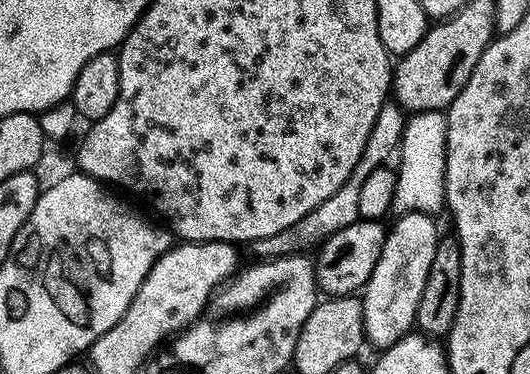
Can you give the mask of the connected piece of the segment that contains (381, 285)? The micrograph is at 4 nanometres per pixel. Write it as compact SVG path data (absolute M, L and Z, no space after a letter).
M403 213L390 225L382 253L360 297L365 342L383 351L415 326L418 302L437 250L440 231L436 219L426 213Z

